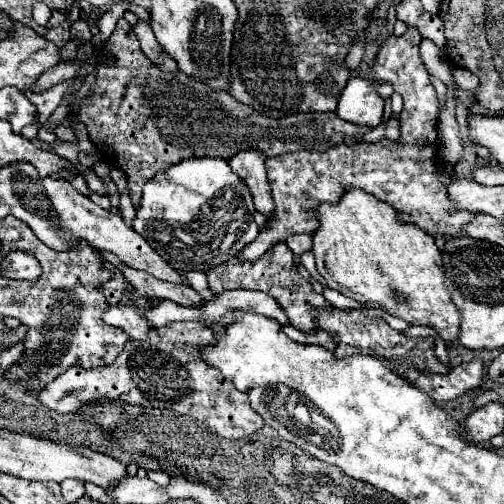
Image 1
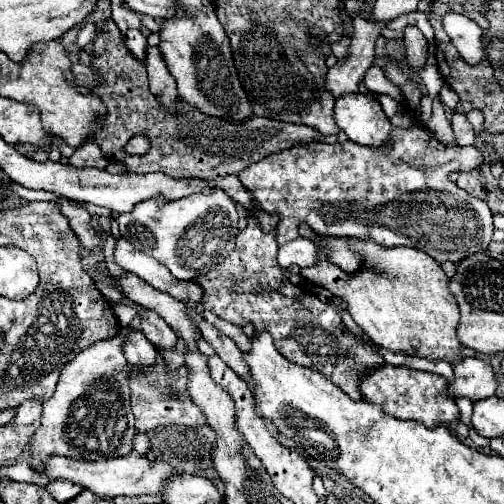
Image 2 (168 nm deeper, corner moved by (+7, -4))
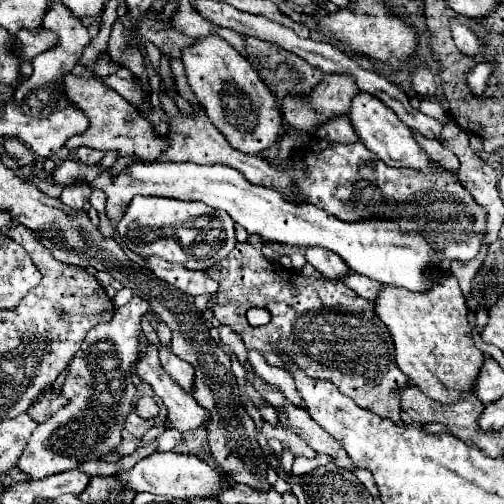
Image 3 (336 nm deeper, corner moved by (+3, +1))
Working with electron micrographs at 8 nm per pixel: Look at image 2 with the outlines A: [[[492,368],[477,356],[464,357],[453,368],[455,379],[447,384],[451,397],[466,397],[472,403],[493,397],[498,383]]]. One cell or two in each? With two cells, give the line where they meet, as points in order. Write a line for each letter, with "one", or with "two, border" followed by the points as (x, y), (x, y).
A: one

